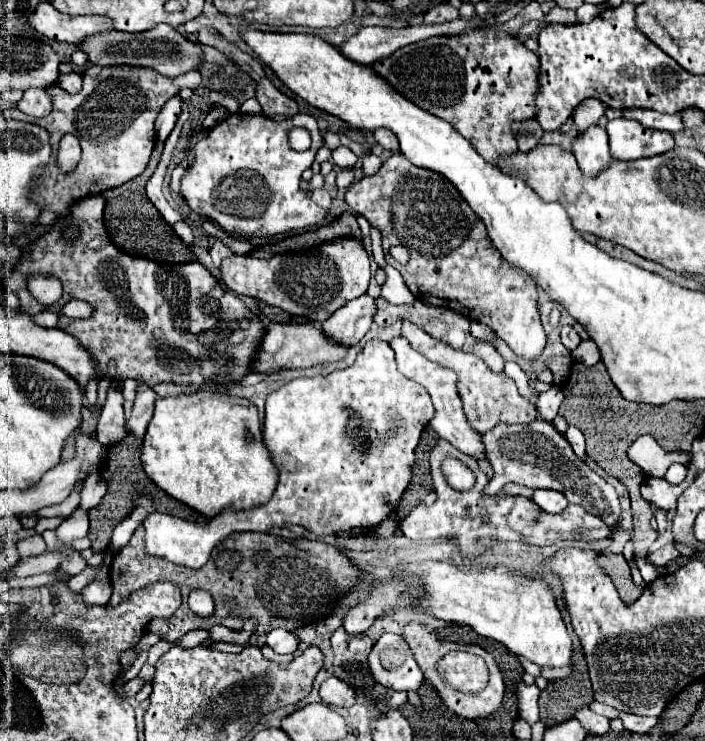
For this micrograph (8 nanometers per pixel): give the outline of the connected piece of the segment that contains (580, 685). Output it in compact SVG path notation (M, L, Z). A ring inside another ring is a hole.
M579 649L573 651L571 667L573 673L569 677L549 681L547 689L543 689L539 695L539 711L545 725L563 723L571 719L579 707L585 707L593 701L587 661Z

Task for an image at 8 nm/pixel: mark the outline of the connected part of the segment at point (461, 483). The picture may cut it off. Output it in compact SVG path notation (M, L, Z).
M445 459L443 463L443 475L449 481L449 485L457 491L467 491L475 485L475 477L471 473L471 469L467 469L461 461L455 459Z

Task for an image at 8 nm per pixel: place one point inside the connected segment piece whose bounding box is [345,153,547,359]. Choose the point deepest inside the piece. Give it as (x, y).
(453, 264)

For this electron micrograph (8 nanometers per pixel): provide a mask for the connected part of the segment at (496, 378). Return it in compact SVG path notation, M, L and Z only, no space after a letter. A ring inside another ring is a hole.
M407 319L403 321L403 337L407 337L409 343L417 351L421 351L427 359L431 359L431 361L435 361L435 363L439 363L443 367L449 367L449 369L453 369L459 375L459 395L463 399L465 415L467 415L471 427L477 429L479 433L487 433L487 431L491 431L499 423L527 425L527 423L537 419L535 407L527 399L523 399L519 395L515 381L511 377L507 377L505 373L491 371L485 365L485 361L479 359L477 355L451 349L445 341L439 341L439 339L431 337L429 333L425 333L421 327L417 327L415 323L411 323Z

